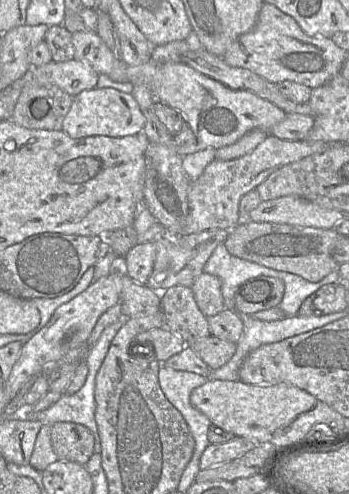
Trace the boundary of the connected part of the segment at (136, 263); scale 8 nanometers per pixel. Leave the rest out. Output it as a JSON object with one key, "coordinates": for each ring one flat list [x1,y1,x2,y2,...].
{"coordinates":[[156,241,139,242,123,258,117,257,116,270,137,283,146,284,153,271,156,252]]}

